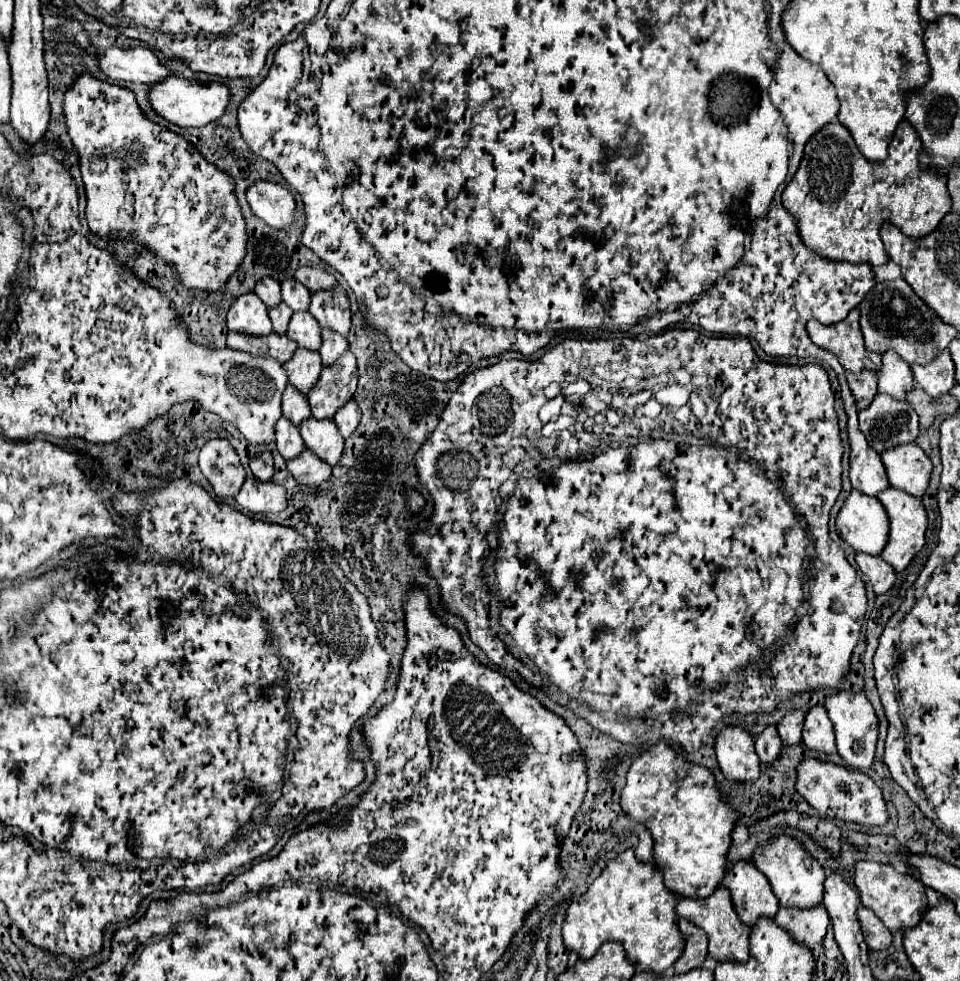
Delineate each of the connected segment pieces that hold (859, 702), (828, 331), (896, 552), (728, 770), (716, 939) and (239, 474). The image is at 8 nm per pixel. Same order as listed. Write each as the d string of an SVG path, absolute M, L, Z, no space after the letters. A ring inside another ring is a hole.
M839 692L835 696L829 696L825 700L825 708L829 712L829 718L835 726L835 740L839 756L853 768L871 768L875 758L875 746L877 746L877 732L879 732L879 718L865 698L863 692Z
M851 310L845 320L831 326L811 320L807 324L807 332L813 344L833 352L845 370L877 372L881 364L881 356L875 352L869 352L863 344L863 334L859 326L859 310Z
M887 488L883 492L879 492L877 496L881 500L881 504L885 506L887 514L889 514L889 522L891 522L891 530L889 530L889 542L885 546L885 550L881 552L881 558L885 562L889 562L895 572L901 572L909 566L909 562L913 560L913 556L923 548L925 544L925 530L927 530L927 512L925 506L919 498L909 496L903 490L897 488Z
M723 728L715 740L715 754L717 754L717 762L721 766L721 772L727 780L735 780L735 782L755 782L759 778L759 756L755 754L753 748L753 738L751 734L747 734L743 728Z
M719 886L711 896L703 898L703 900L677 900L675 912L681 918L687 918L689 922L693 922L695 926L699 926L701 930L707 932L709 936L709 956L717 962L747 962L749 960L749 934L751 928L747 928L735 914L733 908L733 900L727 892L725 886ZM747 936L747 942L745 942Z
M209 440L199 454L199 468L219 498L235 498L239 494L245 470L227 440Z

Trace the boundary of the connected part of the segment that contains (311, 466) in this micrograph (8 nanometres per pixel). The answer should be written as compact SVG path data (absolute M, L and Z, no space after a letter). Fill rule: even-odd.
M309 450L299 454L295 460L289 460L287 470L293 474L293 478L299 484L305 486L317 486L331 478L331 468Z

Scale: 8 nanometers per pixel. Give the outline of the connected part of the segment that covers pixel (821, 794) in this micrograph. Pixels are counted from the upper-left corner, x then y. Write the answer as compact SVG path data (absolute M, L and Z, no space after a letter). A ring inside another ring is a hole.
M807 758L803 764L799 764L799 778L795 788L825 818L837 818L861 826L885 826L889 820L887 802L883 800L881 788L863 772Z

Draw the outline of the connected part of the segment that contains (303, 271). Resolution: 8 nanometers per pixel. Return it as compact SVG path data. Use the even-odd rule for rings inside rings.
M299 268L295 272L295 278L309 288L311 292L319 292L325 288L333 288L335 286L335 276L325 272L323 268Z

